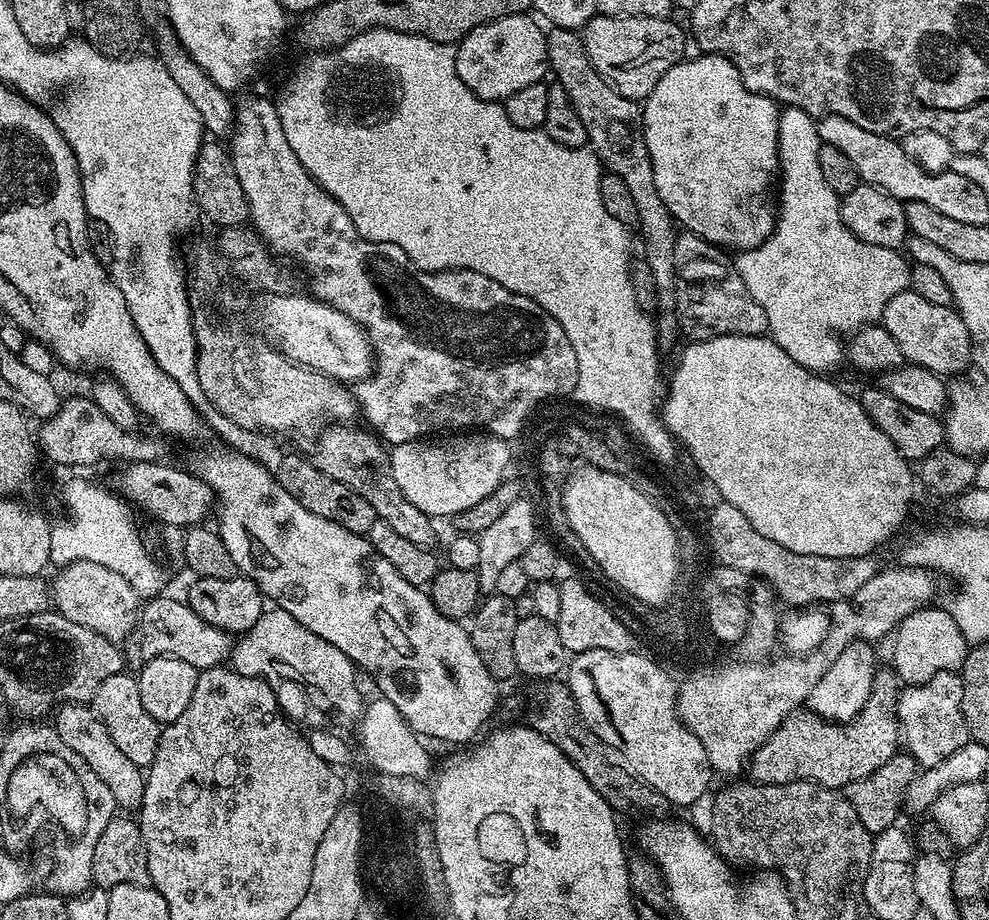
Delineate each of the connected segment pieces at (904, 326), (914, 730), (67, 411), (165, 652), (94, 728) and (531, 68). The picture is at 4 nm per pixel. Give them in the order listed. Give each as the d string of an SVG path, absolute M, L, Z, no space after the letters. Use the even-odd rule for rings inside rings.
M909 290L896 294L890 298L890 302L886 302L882 327L890 330L907 363L917 364L945 378L969 371L972 364L972 339L966 330L966 322L962 322L955 307L938 306L922 298L915 290Z
M959 671L938 673L928 682L907 685L898 698L896 713L900 719L903 747L921 769L938 766L942 758L950 758L954 750L969 743L968 727L962 718L962 678Z
M76 396L73 400L65 399L61 403L60 409L49 420L43 421L38 428L38 448L44 452L56 464L65 464L68 468L80 468L83 464L92 464L95 460L100 460L105 456L106 459L120 460L119 462L154 462L163 461L168 452L168 448L163 444L165 441L159 435L140 436L136 432L123 432L95 405L91 398Z
M164 595L151 597L141 607L136 629L126 641L127 663L139 666L146 660L153 660L155 656L173 656L182 658L182 662L190 662L190 666L198 670L221 667L231 657L233 637L218 626L210 626L210 622L202 622L196 609L183 599L171 600Z
M87 703L83 704L62 704L55 709L54 727L58 738L62 738L65 749L73 757L82 758L106 782L106 790L114 794L117 805L124 810L138 810L142 806L142 794L144 793L144 777L141 765L130 762L122 750L110 738L110 730L96 717L95 711ZM132 808L132 809L128 809Z
M521 14L518 16L503 16L497 20L491 20L482 26L478 26L474 30L470 30L468 33L466 33L464 39L455 45L458 78L462 78L464 85L467 86L474 95L480 96L483 100L502 102L510 94L514 94L518 90L523 90L525 86L534 86L535 84L539 84L545 79L544 75L546 77L549 75L550 69L548 67L548 55L546 54L546 32L543 27L540 29L530 17L531 15Z

